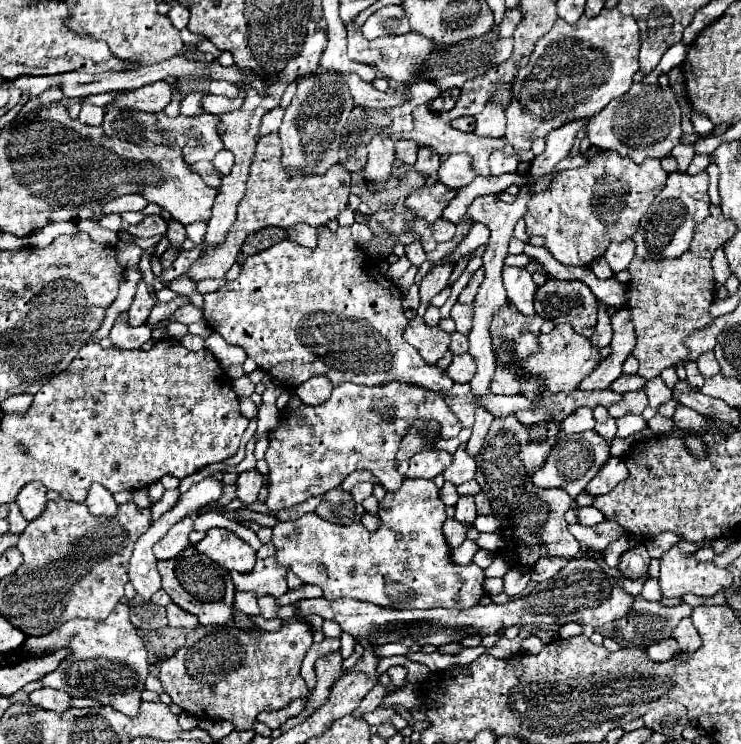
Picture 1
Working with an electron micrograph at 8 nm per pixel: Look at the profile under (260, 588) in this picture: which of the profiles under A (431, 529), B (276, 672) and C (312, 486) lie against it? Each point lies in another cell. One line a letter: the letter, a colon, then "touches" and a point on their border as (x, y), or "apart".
A: touches (280, 563)
B: apart
C: apart

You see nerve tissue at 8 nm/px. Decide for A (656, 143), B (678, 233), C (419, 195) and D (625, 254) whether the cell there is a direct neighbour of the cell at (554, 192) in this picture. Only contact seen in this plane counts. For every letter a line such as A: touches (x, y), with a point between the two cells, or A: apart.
A: touches (630, 158)
B: touches (650, 204)
C: apart
D: touches (616, 241)

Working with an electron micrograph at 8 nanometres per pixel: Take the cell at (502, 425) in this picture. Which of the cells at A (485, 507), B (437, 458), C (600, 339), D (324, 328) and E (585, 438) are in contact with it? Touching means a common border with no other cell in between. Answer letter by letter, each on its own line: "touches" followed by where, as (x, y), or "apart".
A: touches (490, 502)
B: apart
C: apart
D: touches (516, 418)
E: touches (540, 468)

